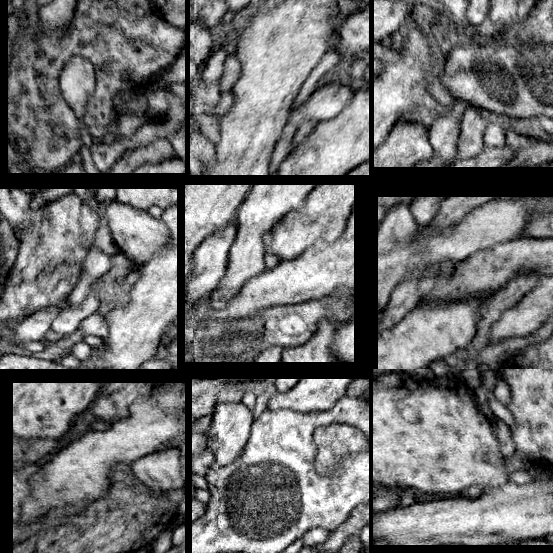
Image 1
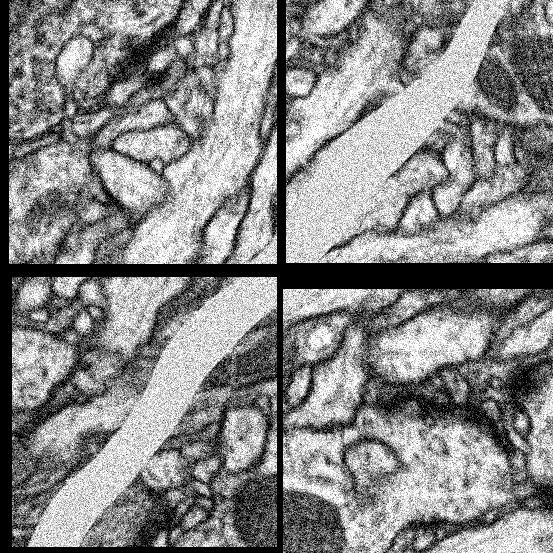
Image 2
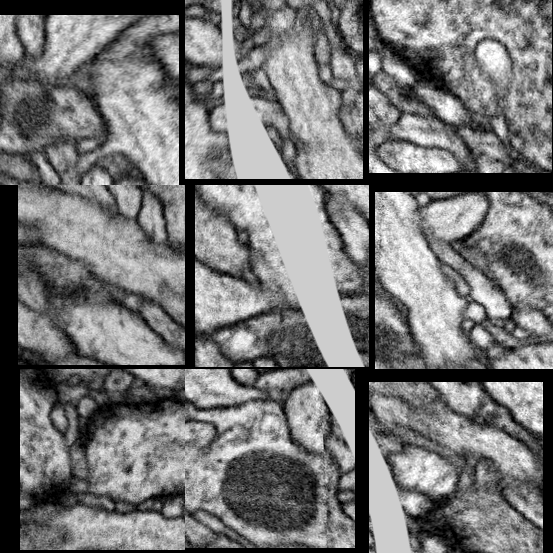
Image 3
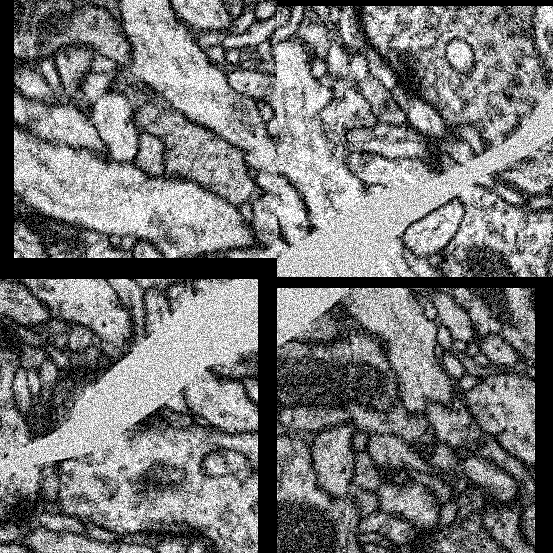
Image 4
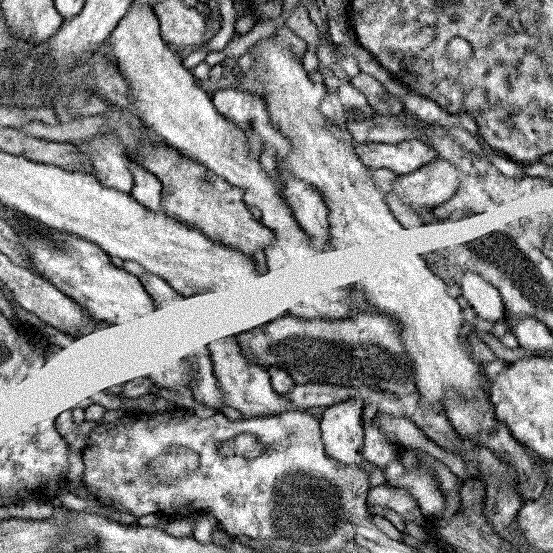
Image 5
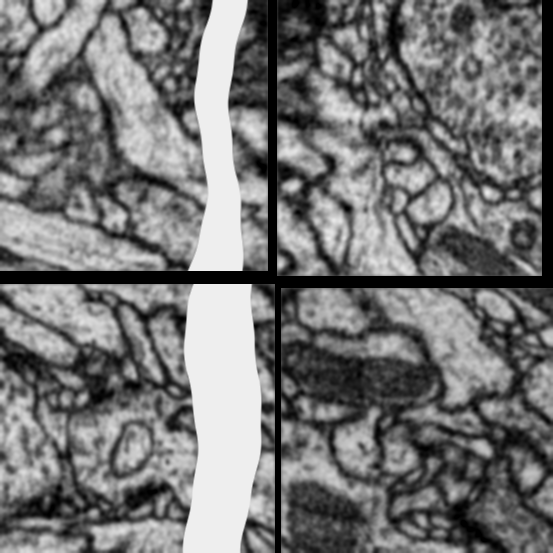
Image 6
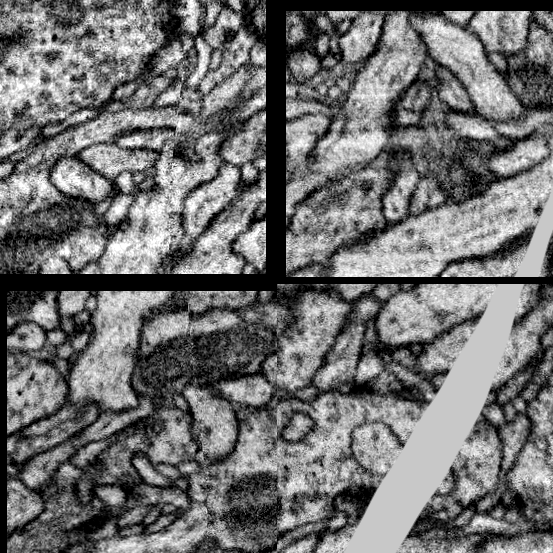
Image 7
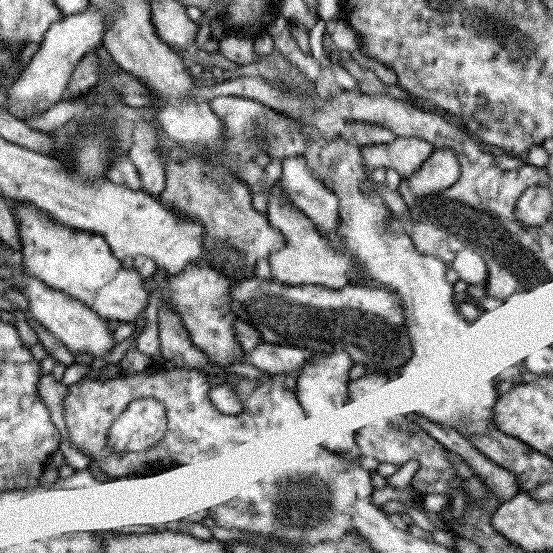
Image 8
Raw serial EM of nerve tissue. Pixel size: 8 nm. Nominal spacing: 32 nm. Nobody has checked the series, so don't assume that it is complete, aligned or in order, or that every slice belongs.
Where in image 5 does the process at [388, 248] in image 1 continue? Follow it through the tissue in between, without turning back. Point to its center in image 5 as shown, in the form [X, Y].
[146, 189]

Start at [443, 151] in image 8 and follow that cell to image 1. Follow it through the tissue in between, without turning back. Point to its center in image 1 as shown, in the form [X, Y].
[138, 234]

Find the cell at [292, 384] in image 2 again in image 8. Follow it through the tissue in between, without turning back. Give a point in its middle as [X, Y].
[245, 334]

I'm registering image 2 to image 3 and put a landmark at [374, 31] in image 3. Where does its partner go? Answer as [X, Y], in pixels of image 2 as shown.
[181, 14]

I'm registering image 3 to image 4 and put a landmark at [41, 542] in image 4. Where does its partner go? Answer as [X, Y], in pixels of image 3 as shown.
[78, 520]

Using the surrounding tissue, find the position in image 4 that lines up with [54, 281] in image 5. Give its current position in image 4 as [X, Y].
[30, 289]

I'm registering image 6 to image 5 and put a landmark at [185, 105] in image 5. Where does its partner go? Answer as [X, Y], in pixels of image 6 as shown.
[152, 127]

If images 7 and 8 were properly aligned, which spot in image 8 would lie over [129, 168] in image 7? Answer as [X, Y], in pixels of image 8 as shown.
[387, 165]

